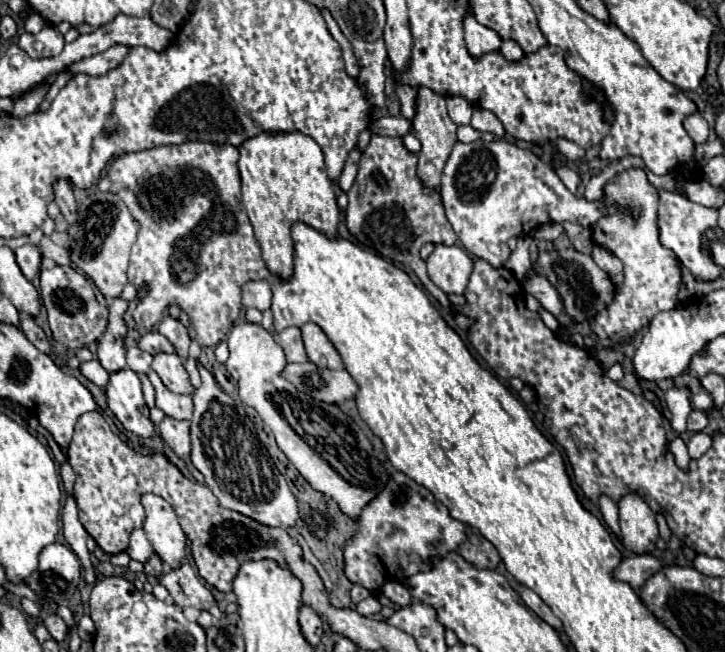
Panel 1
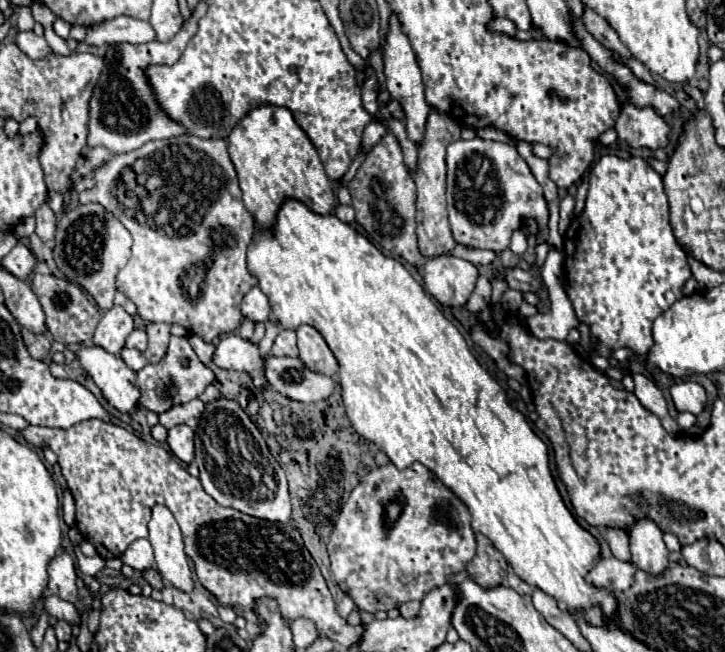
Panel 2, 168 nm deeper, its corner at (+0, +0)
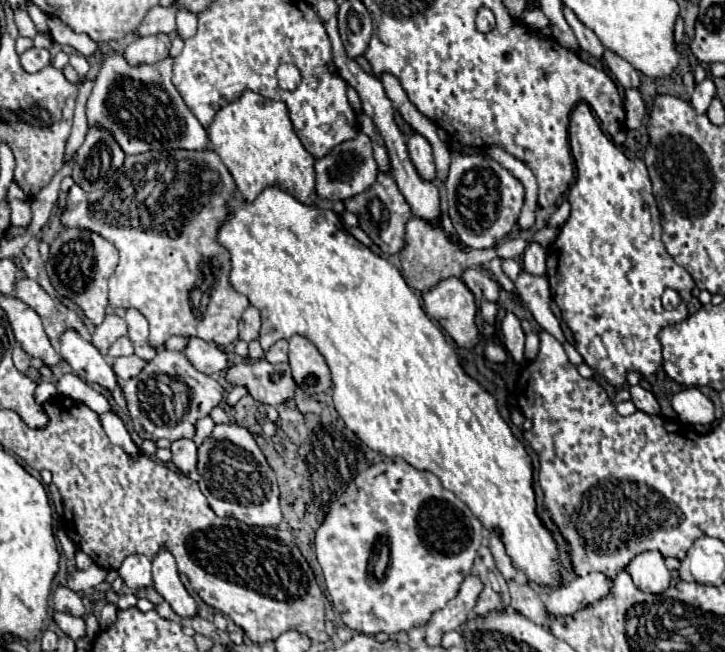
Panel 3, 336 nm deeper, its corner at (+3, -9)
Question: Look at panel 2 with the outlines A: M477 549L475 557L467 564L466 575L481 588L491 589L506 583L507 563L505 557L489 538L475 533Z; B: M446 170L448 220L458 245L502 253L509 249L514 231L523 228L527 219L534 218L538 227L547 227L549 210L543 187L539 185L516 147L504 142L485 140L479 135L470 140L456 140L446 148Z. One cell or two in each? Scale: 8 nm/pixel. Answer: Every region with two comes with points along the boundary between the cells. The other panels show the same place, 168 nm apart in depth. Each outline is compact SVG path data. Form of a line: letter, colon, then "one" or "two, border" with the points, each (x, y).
A: one
B: one

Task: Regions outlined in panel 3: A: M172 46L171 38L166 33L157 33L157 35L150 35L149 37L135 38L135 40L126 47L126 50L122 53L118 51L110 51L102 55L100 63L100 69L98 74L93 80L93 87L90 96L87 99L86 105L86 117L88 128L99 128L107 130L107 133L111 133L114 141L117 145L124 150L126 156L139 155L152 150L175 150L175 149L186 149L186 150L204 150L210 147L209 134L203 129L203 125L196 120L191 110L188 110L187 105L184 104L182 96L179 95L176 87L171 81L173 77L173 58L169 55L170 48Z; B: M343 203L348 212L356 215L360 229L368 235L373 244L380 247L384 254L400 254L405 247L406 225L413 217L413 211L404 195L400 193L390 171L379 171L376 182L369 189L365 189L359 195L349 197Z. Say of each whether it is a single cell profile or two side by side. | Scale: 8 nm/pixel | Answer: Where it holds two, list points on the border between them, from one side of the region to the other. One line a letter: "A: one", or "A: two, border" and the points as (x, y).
A: two, border (123, 54), (123, 57), (132, 64), (155, 63), (168, 55)
B: one

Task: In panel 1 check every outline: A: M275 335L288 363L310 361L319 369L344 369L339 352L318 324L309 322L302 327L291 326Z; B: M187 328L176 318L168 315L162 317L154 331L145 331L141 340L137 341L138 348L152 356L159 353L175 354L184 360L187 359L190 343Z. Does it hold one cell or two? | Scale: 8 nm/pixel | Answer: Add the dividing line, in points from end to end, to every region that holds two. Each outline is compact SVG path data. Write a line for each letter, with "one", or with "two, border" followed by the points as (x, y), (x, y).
A: two, border (300, 327), (301, 339), (309, 360)
B: two, border (156, 328), (167, 340), (177, 352)

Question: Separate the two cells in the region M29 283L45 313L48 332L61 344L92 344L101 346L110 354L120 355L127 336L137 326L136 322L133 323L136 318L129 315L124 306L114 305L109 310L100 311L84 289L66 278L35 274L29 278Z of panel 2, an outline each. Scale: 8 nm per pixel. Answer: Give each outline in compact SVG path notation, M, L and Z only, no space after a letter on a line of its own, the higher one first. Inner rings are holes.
M35 274L29 278L29 283L45 313L48 332L57 342L64 345L92 343L92 336L96 325L101 320L102 311L96 303L92 302L84 289L66 278L56 278L53 274L48 276Z
M114 305L111 309L102 311L91 344L101 346L110 354L120 355L121 349L125 347L127 336L137 326L134 321L136 318L129 315L124 306Z

